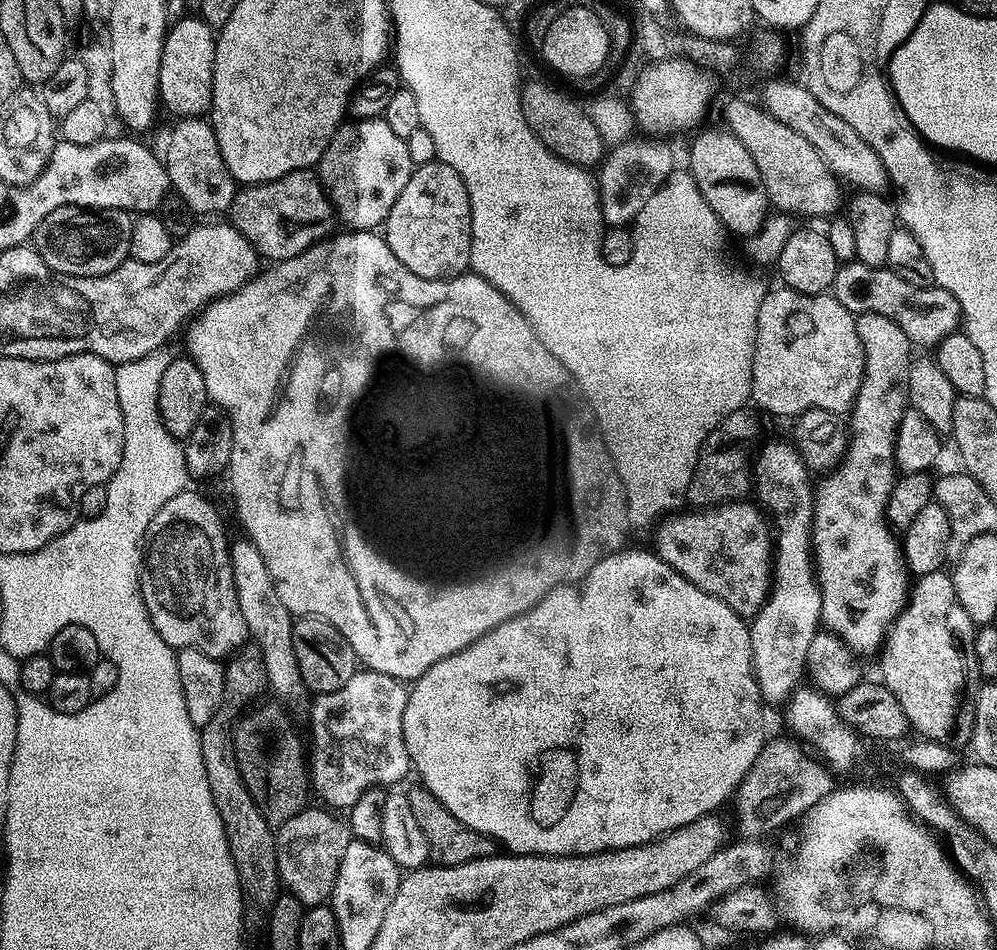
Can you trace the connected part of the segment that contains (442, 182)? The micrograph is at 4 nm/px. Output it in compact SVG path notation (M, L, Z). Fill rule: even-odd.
M433 162L413 171L406 190L382 225L384 241L394 250L394 258L414 274L427 280L452 280L470 268L472 211L462 178L450 166Z

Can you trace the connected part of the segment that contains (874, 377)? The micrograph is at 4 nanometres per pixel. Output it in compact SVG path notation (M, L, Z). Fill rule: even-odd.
M882 314L856 316L858 338L864 351L864 378L850 417L850 441L843 463L833 473L825 475L816 488L816 514L812 519L814 567L818 575L822 606L820 615L827 631L841 638L854 652L875 653L883 645L893 620L910 595L910 573L904 566L901 545L892 537L886 521L888 495L898 479L896 466L896 431L908 403L908 375L914 359L914 346L902 334L898 322L882 318Z

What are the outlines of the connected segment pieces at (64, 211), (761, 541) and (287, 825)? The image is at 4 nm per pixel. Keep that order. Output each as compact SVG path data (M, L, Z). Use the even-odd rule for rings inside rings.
M71 204L42 218L36 227L34 247L46 266L63 276L104 276L129 259L133 219L133 213L123 208L97 210Z
M748 503L719 504L717 508L688 510L685 516L665 519L655 529L654 551L682 578L706 590L706 594L714 594L740 616L752 618L770 591L770 540L768 544L769 525L761 509Z
M305 807L303 811L290 818L284 824L279 825L276 832L276 865L279 870L281 883L287 891L296 896L304 907L319 907L327 903L332 896L334 882L337 881L338 866L341 865L342 856L346 848L352 843L354 837L352 831L341 817L336 818L335 813L327 809Z

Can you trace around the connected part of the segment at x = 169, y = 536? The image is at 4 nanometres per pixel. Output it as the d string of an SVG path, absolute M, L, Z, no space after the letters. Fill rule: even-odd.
M186 490L170 498L170 502L166 502L166 506L154 514L154 522L150 522L142 545L140 593L154 630L158 630L160 637L172 649L193 648L202 650L202 654L228 658L237 651L235 648L243 640L249 639L248 627L238 606L238 594L232 577L230 544L224 538L220 516L206 497L192 491Z

